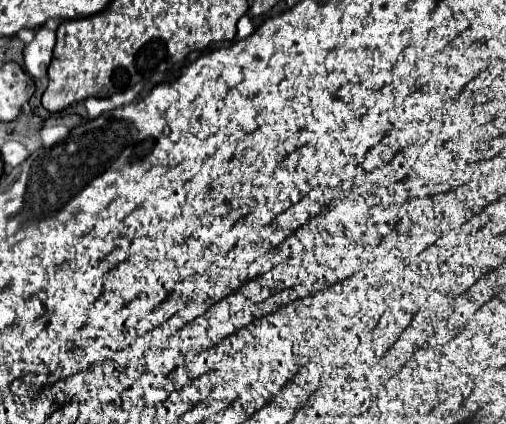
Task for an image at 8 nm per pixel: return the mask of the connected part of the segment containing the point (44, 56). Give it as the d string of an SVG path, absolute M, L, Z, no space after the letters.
M39 28L35 32L33 42L25 46L25 70L33 78L41 78L47 74L47 66L53 56L53 46L55 46L55 32L49 28Z

